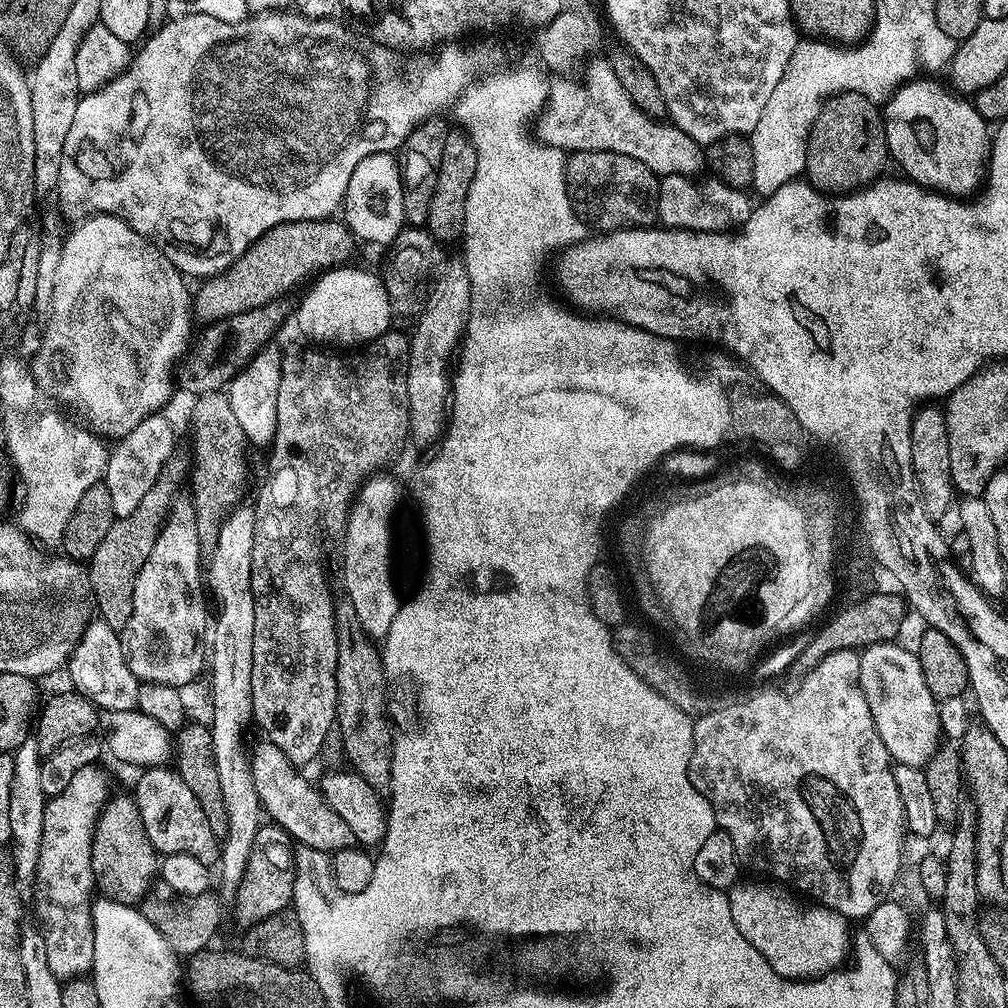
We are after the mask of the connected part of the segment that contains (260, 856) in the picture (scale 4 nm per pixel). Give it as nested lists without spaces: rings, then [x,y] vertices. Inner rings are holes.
[[[273,822],[261,823],[258,834],[254,834],[254,850],[250,850],[250,862],[234,901],[241,925],[257,924],[262,918],[270,918],[270,914],[285,911],[291,905],[295,882],[296,854],[288,832]]]

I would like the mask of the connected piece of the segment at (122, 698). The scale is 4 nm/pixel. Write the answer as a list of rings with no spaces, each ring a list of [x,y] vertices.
[[[99,618],[83,627],[66,666],[73,689],[82,693],[101,711],[130,711],[136,708],[140,681],[126,662],[123,639]]]

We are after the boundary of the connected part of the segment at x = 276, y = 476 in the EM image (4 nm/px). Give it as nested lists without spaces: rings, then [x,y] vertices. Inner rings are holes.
[[[389,330],[383,332],[382,335],[373,340],[371,344],[363,345],[359,350],[348,350],[345,356],[335,356],[335,351],[321,350],[316,346],[308,346],[312,348],[287,348],[285,347],[282,352],[282,370],[280,371],[280,381],[278,382],[278,410],[276,411],[276,432],[272,435],[272,443],[270,445],[270,451],[272,451],[272,464],[276,469],[268,476],[268,481],[260,488],[260,498],[258,502],[255,501],[254,507],[256,509],[256,529],[254,530],[254,554],[252,555],[252,593],[254,594],[254,666],[252,667],[252,673],[250,674],[250,694],[252,695],[252,720],[254,724],[257,724],[261,728],[263,735],[271,743],[278,746],[279,750],[285,754],[289,762],[295,766],[303,766],[302,764],[308,764],[320,751],[324,748],[324,743],[328,740],[328,731],[333,731],[336,723],[336,667],[338,666],[338,636],[337,631],[337,617],[338,617],[338,604],[332,601],[332,588],[328,585],[328,572],[324,569],[324,560],[320,557],[320,543],[324,540],[324,532],[320,529],[320,523],[331,514],[332,508],[336,512],[341,514],[349,511],[350,505],[355,501],[359,491],[364,487],[366,481],[369,478],[375,477],[379,468],[384,468],[392,460],[392,455],[399,450],[404,444],[404,439],[409,439],[410,429],[408,426],[408,390],[406,388],[406,380],[408,378],[408,346],[410,340],[407,335],[404,336],[400,332],[395,330]]]

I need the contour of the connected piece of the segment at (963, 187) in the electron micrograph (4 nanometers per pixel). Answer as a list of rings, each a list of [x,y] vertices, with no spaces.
[[[917,78],[900,85],[883,105],[884,129],[888,155],[894,164],[896,160],[907,179],[922,188],[964,198],[975,193],[985,179],[990,155],[990,124],[982,118],[982,114],[978,114],[971,99],[948,92],[944,92],[936,78]]]

